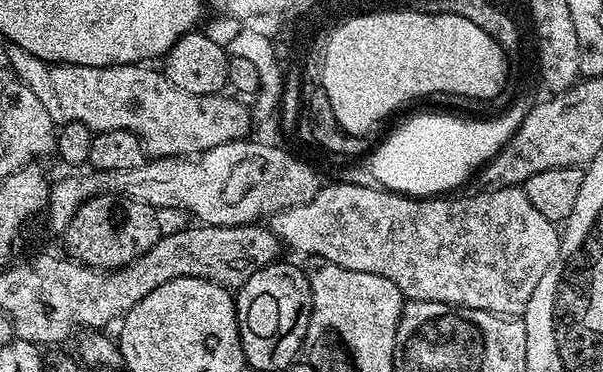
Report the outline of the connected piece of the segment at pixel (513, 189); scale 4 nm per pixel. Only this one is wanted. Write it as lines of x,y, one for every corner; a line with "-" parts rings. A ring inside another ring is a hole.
339,182
336,186
324,185
313,200
289,210
282,210
280,214
272,214
269,218
269,229
275,233
279,241
286,247
300,250
303,254
316,254
319,260
331,262
334,266
349,268
357,272
373,272
377,276
385,276
385,280
393,280
397,288
403,293
404,299
412,302
447,302
451,306
468,306
474,310
488,310
494,314
504,316
522,316
527,313
527,305
541,284
541,276
549,272
549,268
557,260
560,231
556,223
545,220
533,204
529,204
529,196
519,186
506,186
500,190
484,189
483,194
475,194
472,198
451,198
455,196
408,196
375,184
358,186
355,182

